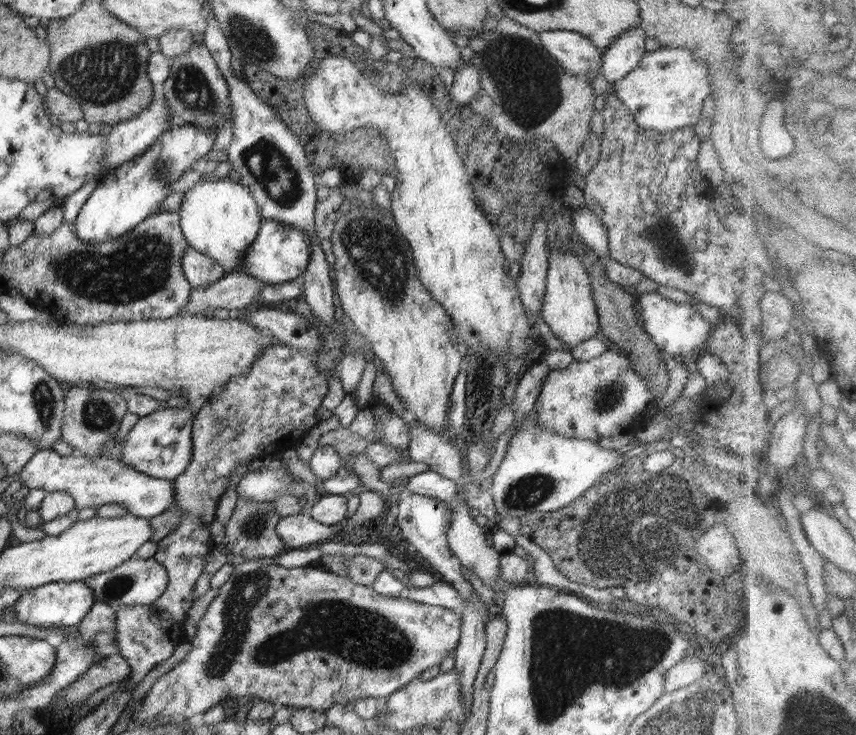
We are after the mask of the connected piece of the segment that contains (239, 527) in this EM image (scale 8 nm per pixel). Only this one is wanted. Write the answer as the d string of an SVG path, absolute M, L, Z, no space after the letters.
M238 497L236 507L225 528L225 546L230 553L241 554L247 559L272 561L284 553L287 548L276 532L281 516L274 510L273 501L257 501Z

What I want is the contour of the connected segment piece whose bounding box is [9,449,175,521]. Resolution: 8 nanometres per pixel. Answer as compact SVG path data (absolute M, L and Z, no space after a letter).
M38 450L34 456L24 465L24 468L15 475L9 477L10 481L20 480L24 491L31 488L42 488L46 493L50 492L67 492L75 500L75 509L68 514L72 521L76 521L78 513L86 507L97 507L103 504L118 503L123 504L130 514L140 518L152 518L158 516L168 508L168 504L175 502L175 492L173 489L173 481L160 480L152 476L148 476L143 472L138 472L130 465L124 464L120 459L110 458L88 458L79 453L71 456L61 456L54 450Z

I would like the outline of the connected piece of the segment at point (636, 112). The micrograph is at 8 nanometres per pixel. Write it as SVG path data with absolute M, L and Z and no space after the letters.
M660 47L646 51L638 66L615 82L613 92L626 105L634 122L653 131L675 131L694 127L700 120L702 104L706 96L719 85L723 68L706 64L693 52L683 48Z

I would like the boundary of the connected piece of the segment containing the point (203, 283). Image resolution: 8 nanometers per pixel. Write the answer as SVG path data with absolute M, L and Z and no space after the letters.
M190 247L184 251L181 267L185 279L194 287L207 287L228 273L216 260Z

